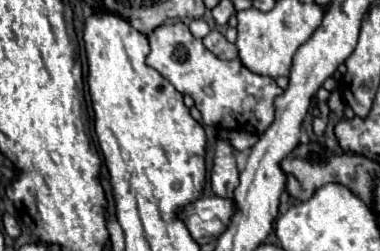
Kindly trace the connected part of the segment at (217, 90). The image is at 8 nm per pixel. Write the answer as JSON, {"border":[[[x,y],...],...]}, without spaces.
{"border":[[[182,21],[156,27],[150,35],[150,55],[146,65],[156,69],[164,79],[168,79],[182,95],[190,95],[202,113],[206,125],[230,131],[246,131],[252,135],[262,135],[274,121],[274,99],[284,91],[276,85],[272,77],[252,73],[240,59],[222,61],[212,51],[208,51],[202,39],[192,37],[188,25]]]}

